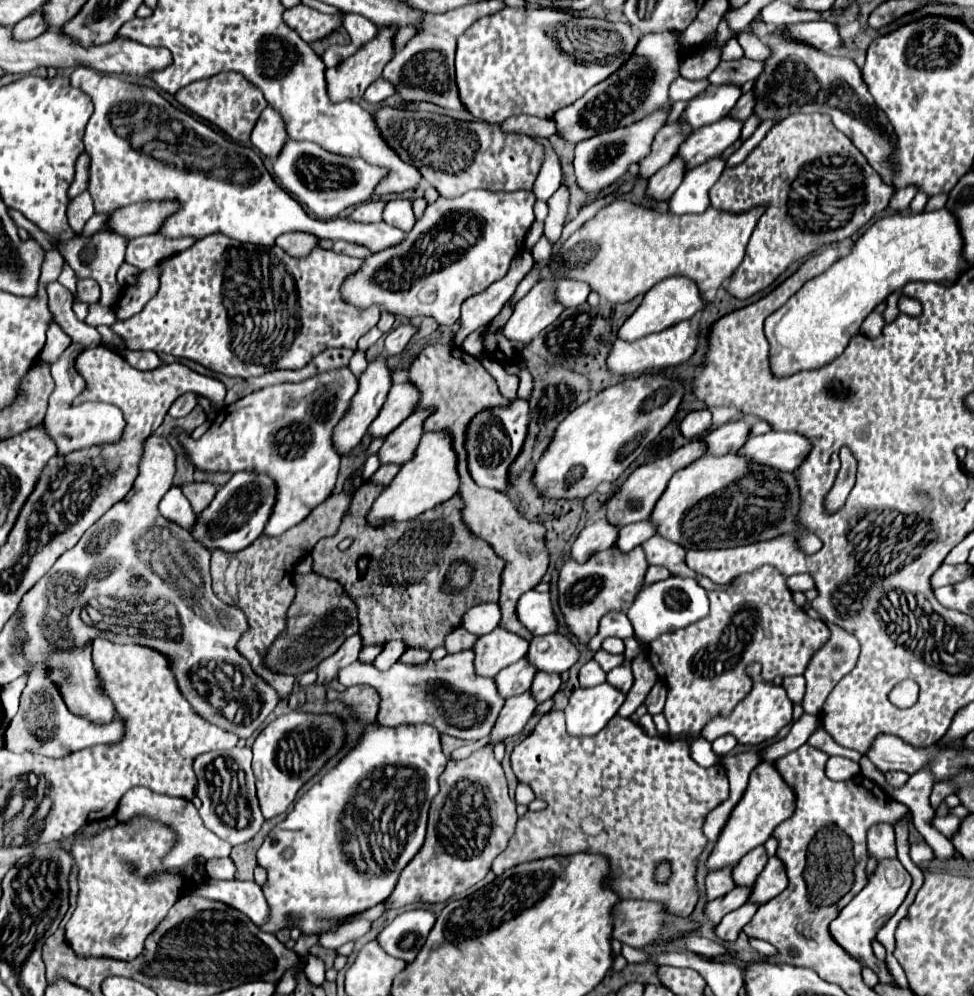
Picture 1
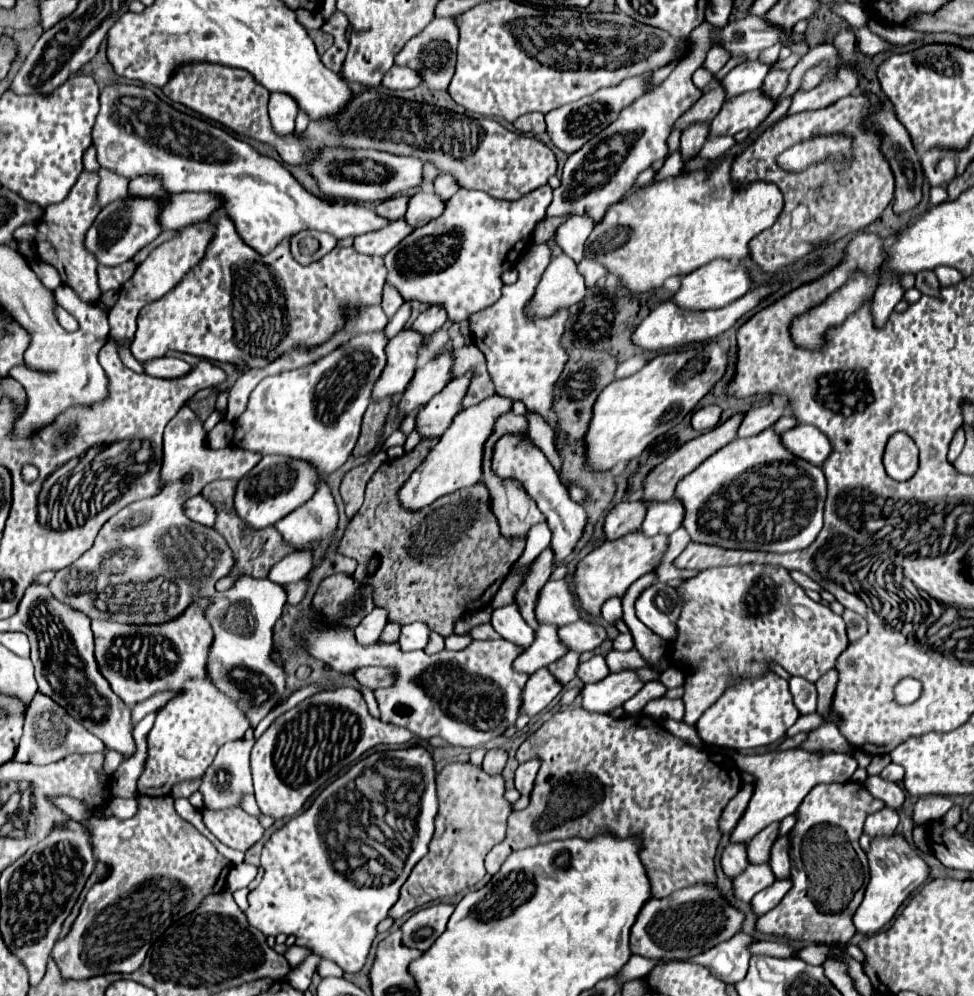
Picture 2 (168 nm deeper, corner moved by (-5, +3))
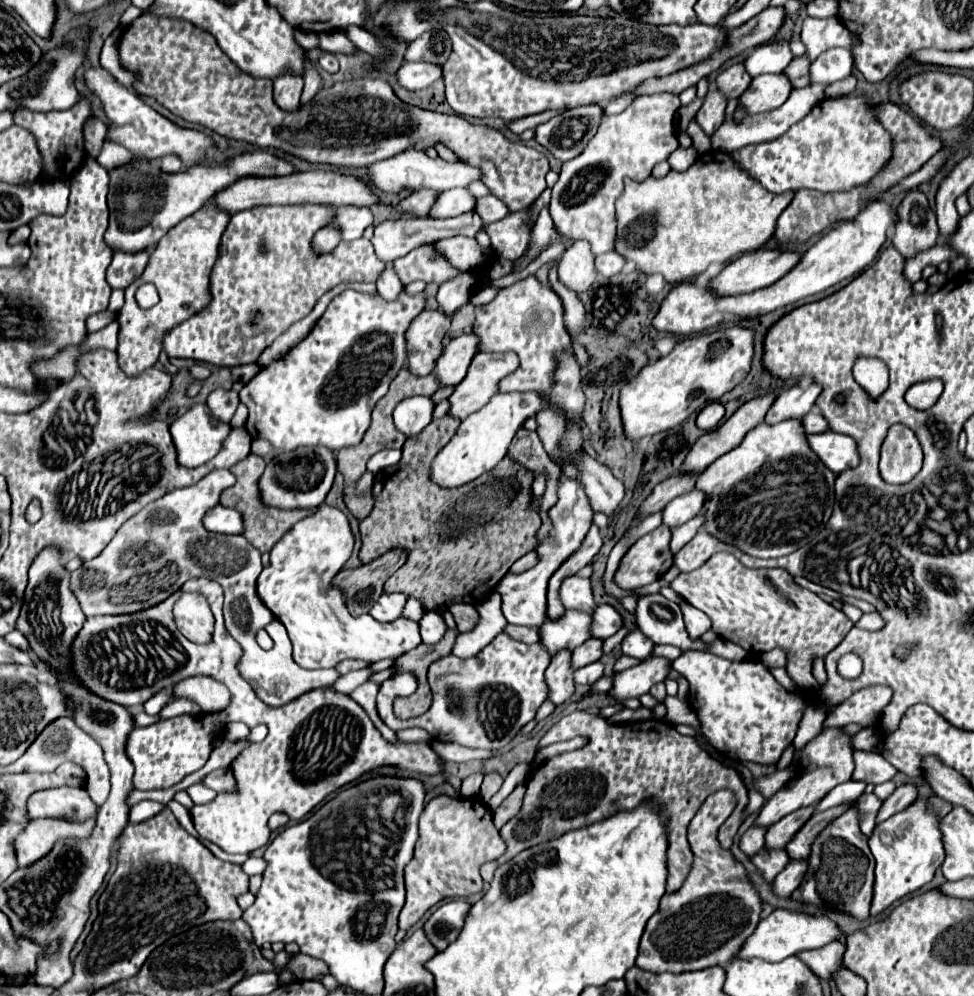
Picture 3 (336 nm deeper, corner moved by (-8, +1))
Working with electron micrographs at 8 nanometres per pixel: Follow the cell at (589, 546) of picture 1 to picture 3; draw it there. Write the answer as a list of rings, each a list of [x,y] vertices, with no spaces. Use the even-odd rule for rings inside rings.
[[[674,474],[668,480],[660,482],[652,490],[652,494],[640,504],[640,508],[636,512],[636,518],[646,518],[646,516],[662,510],[672,498],[676,498],[676,496],[692,490],[694,482],[696,482],[696,476],[684,476],[684,474]]]

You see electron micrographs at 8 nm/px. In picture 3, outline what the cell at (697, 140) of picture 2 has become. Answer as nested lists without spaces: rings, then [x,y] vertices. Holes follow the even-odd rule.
[[[708,90],[704,104],[696,114],[696,122],[708,136],[712,136],[716,128],[724,122],[724,108],[726,108],[724,96],[718,90]]]

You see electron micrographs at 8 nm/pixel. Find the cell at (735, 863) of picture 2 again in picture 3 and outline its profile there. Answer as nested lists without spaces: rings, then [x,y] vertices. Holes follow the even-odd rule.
[[[748,828],[742,838],[740,838],[740,850],[750,858],[754,856],[762,846],[764,846],[764,834],[766,834],[766,828]]]

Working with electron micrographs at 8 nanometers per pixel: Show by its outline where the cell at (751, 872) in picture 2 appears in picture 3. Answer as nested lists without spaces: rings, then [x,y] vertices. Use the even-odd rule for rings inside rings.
[[[760,850],[754,858],[752,864],[756,866],[756,870],[762,874],[762,878],[766,882],[772,882],[790,862],[786,850]]]

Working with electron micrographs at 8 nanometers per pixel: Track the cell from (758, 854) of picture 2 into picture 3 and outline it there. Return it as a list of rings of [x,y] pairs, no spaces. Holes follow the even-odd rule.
[[[814,806],[800,808],[800,810],[792,812],[792,814],[780,818],[776,824],[772,824],[768,828],[768,832],[766,832],[764,848],[766,850],[780,850],[780,848],[784,848],[792,840],[792,836],[796,834],[796,830],[810,818],[812,810],[814,810]]]

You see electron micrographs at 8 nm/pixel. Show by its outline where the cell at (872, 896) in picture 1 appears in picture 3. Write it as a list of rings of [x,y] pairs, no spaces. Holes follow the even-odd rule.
[[[926,798],[916,800],[906,810],[894,814],[886,822],[880,822],[874,828],[872,836],[868,838],[868,846],[876,860],[876,882],[874,882],[874,898],[870,906],[870,916],[882,914],[892,902],[928,884],[934,878],[936,868],[944,860],[938,818],[934,816],[934,812],[926,808]]]

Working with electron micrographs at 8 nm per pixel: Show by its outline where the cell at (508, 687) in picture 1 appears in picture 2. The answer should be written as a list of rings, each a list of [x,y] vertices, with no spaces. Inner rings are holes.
[[[539,624],[535,630],[533,644],[513,662],[513,668],[517,672],[533,674],[543,666],[549,666],[557,658],[561,658],[569,648],[557,640],[557,626],[555,624]]]

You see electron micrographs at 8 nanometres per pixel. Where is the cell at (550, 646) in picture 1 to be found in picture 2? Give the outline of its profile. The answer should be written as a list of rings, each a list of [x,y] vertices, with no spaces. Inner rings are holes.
[[[577,620],[573,624],[561,626],[559,638],[569,646],[569,650],[587,652],[587,650],[595,650],[607,638],[607,630],[599,622]]]

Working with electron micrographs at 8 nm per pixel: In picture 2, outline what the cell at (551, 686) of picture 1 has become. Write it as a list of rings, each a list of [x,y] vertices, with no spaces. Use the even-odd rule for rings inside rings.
[[[569,650],[565,656],[561,656],[561,660],[555,660],[553,664],[549,664],[549,670],[557,676],[557,680],[561,684],[567,684],[569,680],[575,678],[575,672],[577,672],[577,666],[579,666],[579,652],[573,652]]]

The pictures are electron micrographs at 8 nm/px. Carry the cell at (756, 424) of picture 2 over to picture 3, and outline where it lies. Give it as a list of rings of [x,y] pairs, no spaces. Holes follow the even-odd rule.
[[[810,384],[806,390],[800,390],[798,386],[792,386],[784,390],[774,404],[770,406],[768,414],[764,416],[764,424],[778,424],[782,420],[792,420],[792,418],[802,418],[808,414],[820,394],[818,384]]]

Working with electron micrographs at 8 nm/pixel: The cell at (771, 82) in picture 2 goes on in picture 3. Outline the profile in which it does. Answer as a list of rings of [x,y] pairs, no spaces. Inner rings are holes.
[[[800,56],[800,58],[794,58],[790,66],[784,70],[784,76],[790,80],[792,88],[800,88],[808,84],[808,66],[810,66],[808,56]]]

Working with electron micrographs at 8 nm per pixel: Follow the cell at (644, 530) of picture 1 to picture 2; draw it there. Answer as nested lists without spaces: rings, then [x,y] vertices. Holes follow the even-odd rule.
[[[677,498],[667,502],[651,502],[641,530],[647,536],[673,534],[681,526],[683,514],[685,514],[685,508]]]

